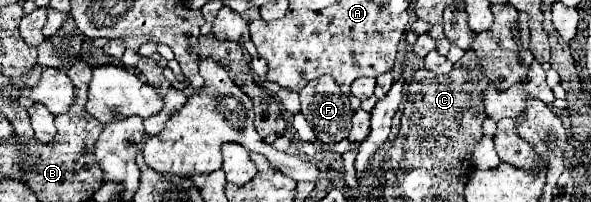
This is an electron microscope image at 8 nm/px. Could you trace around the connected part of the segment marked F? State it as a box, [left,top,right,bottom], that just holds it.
[300,76,354,144]

